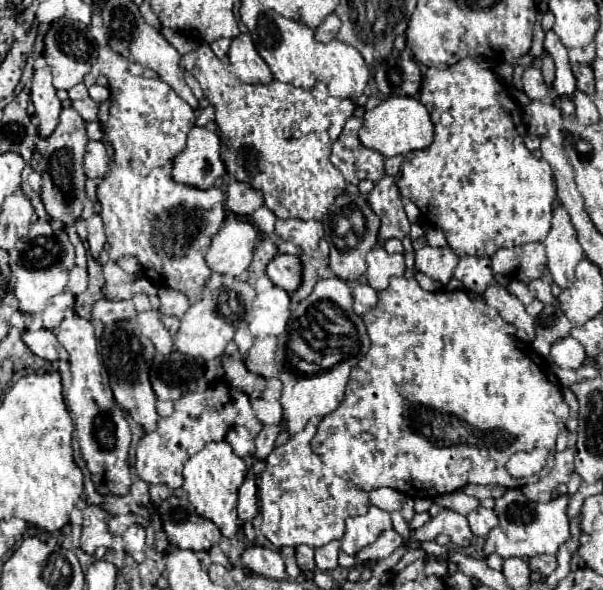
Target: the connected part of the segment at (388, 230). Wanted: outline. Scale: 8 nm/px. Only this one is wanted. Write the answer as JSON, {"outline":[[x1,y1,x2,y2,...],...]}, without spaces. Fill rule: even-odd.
{"outline":[[384,175,374,185,374,189,368,195,368,201,372,205,372,211,378,215,382,223,380,239,390,239,390,237,402,239,404,235,408,235,410,221,406,219,398,187,390,175]]}

